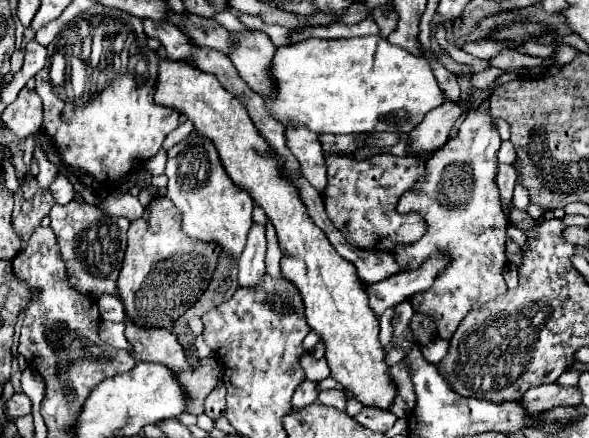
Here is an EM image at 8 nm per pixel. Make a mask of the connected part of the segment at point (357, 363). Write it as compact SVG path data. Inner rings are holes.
M160 60L158 62L158 82L156 82L156 94L154 94L154 102L158 106L168 106L178 110L180 114L184 114L188 120L192 120L194 130L200 136L206 136L212 140L212 144L216 146L220 160L226 168L226 174L232 178L232 182L246 190L250 194L250 198L254 200L256 206L260 206L268 220L272 222L272 226L276 228L276 236L278 236L278 244L282 250L282 276L286 280L290 280L298 290L300 296L304 300L306 306L306 322L310 324L310 328L320 336L320 340L326 346L326 360L328 366L332 370L332 378L338 380L356 400L360 400L364 406L376 406L382 410L388 410L388 406L392 404L396 390L394 384L388 376L388 364L384 362L384 348L378 340L378 318L374 316L374 312L368 306L368 288L366 282L358 276L356 266L342 258L334 246L330 244L328 236L324 236L324 230L316 226L316 222L310 218L306 204L302 202L298 188L282 176L282 170L278 166L278 160L270 154L270 144L268 140L254 128L252 120L248 118L248 112L244 110L244 106L222 88L222 84L218 82L218 78L214 74L206 74L202 70L198 70L196 66L182 62L182 60Z

